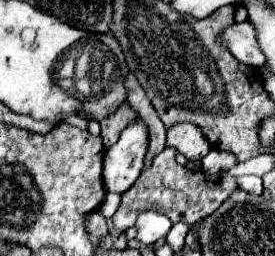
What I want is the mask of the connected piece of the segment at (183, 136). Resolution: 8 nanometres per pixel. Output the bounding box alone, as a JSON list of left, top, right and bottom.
[167,124,211,160]

